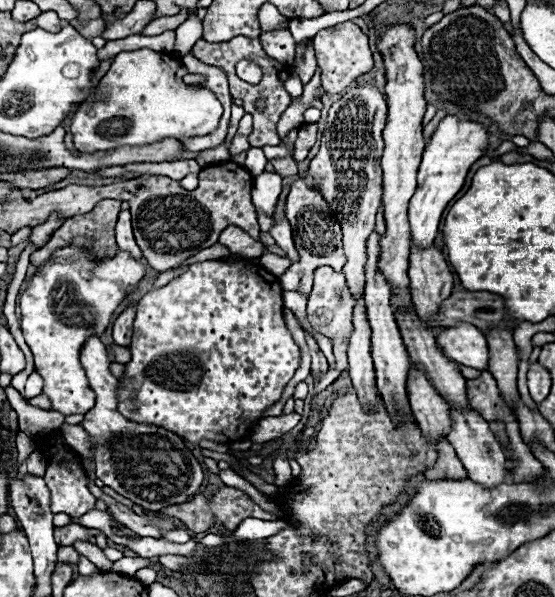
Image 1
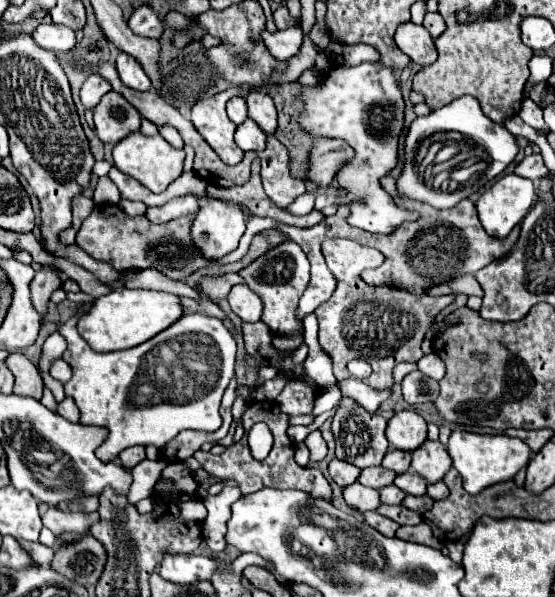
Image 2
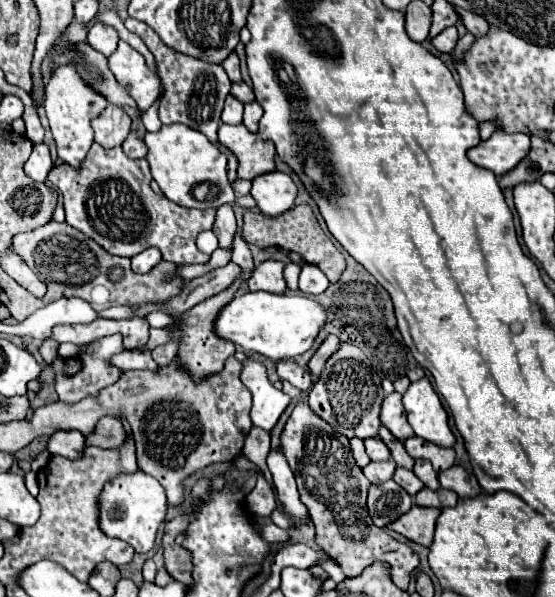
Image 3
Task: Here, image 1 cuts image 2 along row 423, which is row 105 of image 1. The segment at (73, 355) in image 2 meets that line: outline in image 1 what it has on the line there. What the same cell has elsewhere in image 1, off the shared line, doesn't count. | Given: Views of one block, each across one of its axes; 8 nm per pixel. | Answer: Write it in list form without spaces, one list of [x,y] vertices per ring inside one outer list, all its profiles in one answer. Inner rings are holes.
[[[140,48],[132,52],[120,52],[114,56],[114,62],[106,76],[98,84],[98,98],[88,100],[80,106],[80,110],[74,114],[70,130],[74,136],[74,146],[80,152],[94,154],[94,152],[108,152],[118,146],[148,146],[154,142],[160,142],[164,138],[196,138],[206,136],[218,128],[220,116],[222,116],[222,104],[216,100],[214,92],[204,86],[188,86],[178,68],[182,64],[176,60],[174,54],[166,52],[154,52],[150,48]]]

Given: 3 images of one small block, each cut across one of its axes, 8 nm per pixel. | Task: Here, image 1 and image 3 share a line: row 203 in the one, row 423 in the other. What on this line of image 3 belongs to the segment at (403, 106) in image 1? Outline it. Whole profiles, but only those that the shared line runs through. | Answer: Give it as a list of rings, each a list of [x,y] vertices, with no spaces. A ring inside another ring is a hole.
[[[392,392],[384,398],[380,420],[398,440],[406,440],[406,438],[414,436],[414,432],[412,432],[412,428],[406,420],[406,410],[404,410],[404,404],[402,404],[402,396],[398,392]]]

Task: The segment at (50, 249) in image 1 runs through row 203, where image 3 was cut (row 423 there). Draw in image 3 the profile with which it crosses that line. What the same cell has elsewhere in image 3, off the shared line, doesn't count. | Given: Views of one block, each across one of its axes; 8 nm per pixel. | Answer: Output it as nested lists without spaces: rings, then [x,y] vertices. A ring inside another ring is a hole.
[[[102,418],[94,434],[86,438],[86,444],[100,446],[100,448],[120,448],[124,440],[126,440],[126,430],[122,422],[116,418]]]

